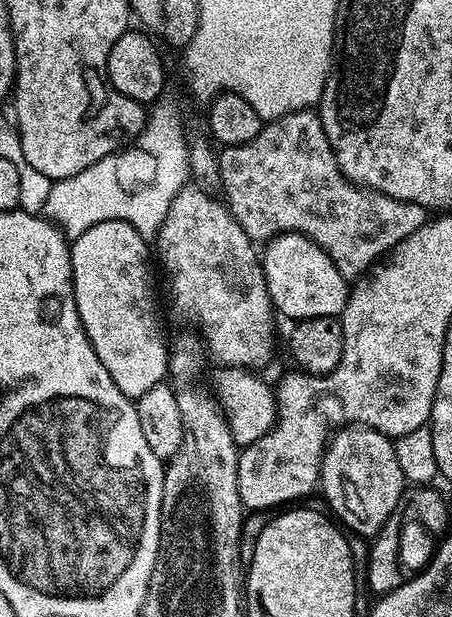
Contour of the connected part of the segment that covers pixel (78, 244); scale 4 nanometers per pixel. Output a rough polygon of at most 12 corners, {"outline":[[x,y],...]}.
{"outline":[[121,220],[71,241],[78,318],[114,386],[165,383],[149,241]]}

